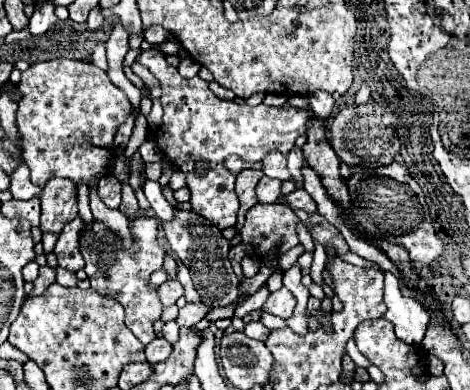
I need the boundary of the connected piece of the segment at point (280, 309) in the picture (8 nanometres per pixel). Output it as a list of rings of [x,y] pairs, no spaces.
[[[279,288],[277,292],[269,294],[267,302],[263,304],[263,310],[271,312],[271,314],[277,314],[281,318],[291,318],[293,316],[293,310],[295,310],[295,296],[287,290],[287,288]]]

